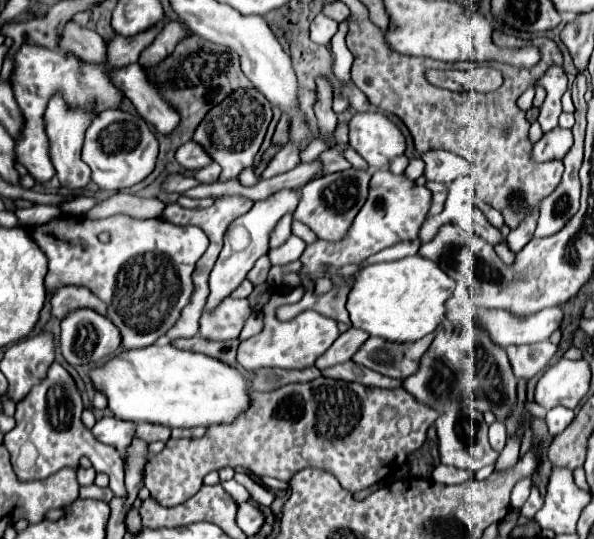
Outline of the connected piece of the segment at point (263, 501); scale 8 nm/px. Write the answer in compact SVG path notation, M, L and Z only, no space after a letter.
M237 472L237 474L233 476L233 480L237 480L239 484L243 484L243 486L247 488L247 492L251 494L251 498L253 498L259 506L271 506L271 504L273 504L273 500L275 500L273 492L267 490L265 486L261 486L259 482L255 482L247 472Z

